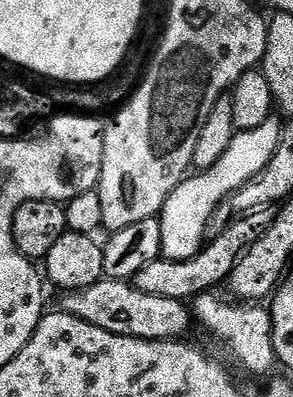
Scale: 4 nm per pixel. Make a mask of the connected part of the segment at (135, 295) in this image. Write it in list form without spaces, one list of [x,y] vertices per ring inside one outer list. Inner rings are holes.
[[[104,278],[98,284],[90,284],[85,290],[69,290],[63,295],[59,309],[70,316],[78,316],[86,320],[86,324],[94,324],[98,328],[106,328],[106,332],[114,332],[114,336],[130,336],[155,342],[171,342],[185,337],[184,334],[194,326],[194,314],[185,303],[169,300],[167,296],[150,296],[142,292],[131,281],[117,282],[115,278]]]

